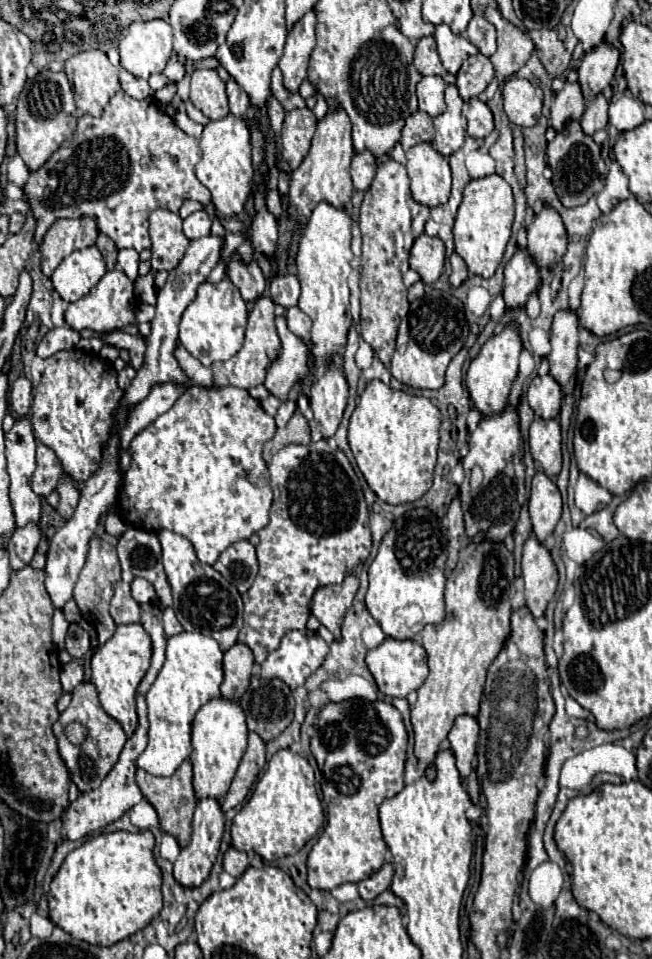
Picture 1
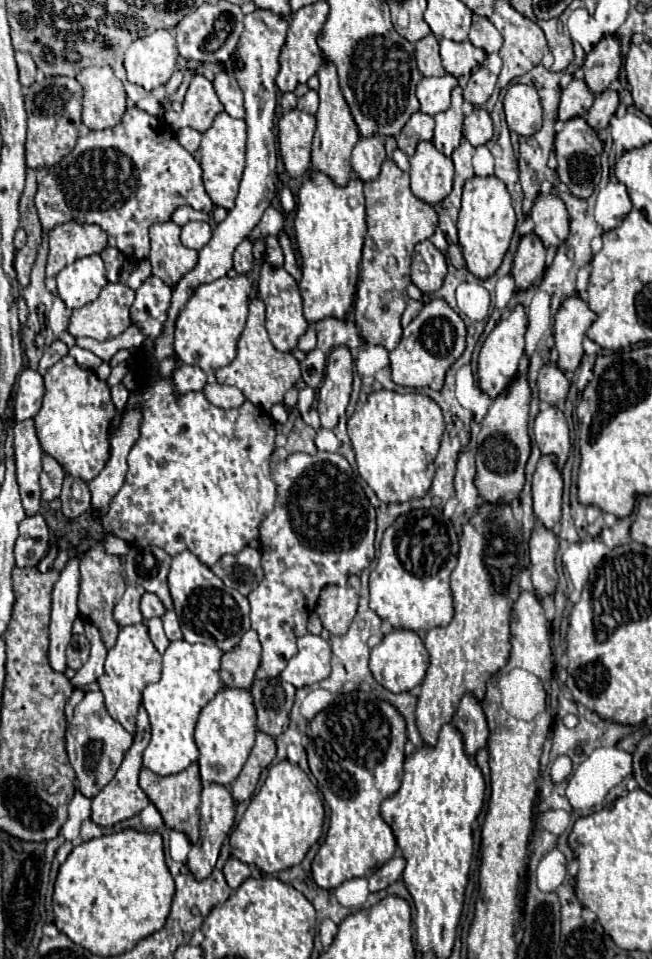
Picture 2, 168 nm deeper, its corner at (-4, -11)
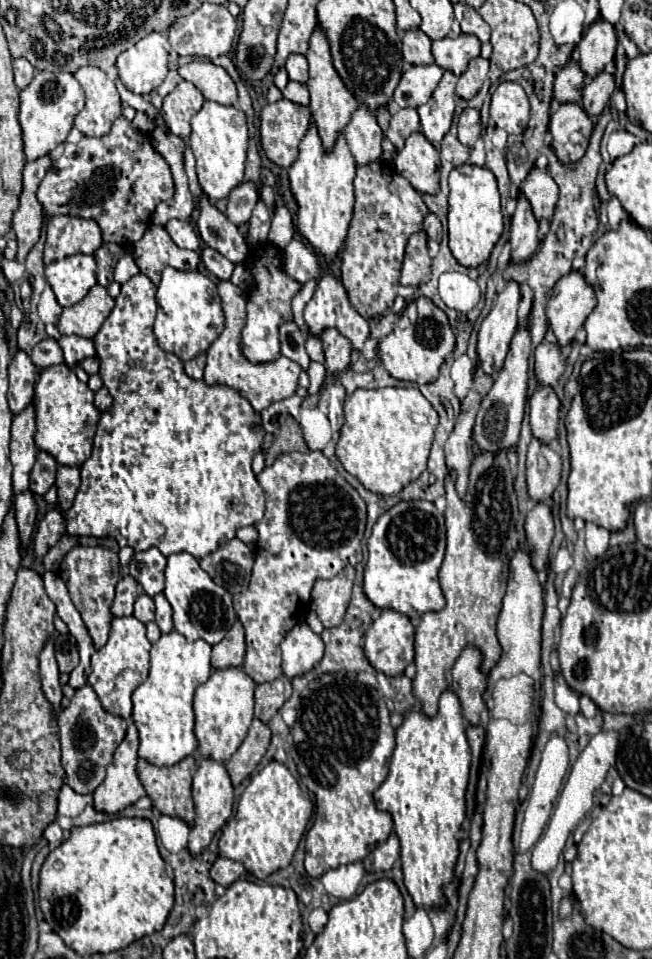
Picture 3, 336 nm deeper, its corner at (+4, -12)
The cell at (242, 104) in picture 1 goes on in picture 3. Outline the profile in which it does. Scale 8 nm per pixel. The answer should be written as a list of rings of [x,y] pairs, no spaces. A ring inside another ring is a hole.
[[[196,59],[180,65],[178,73],[182,79],[194,83],[206,99],[222,105],[236,105],[236,85],[222,67]]]

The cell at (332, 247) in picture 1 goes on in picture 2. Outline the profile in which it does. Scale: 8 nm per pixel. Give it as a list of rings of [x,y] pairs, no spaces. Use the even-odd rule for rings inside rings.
[[[316,172],[312,178],[306,178],[298,196],[294,228],[298,250],[302,256],[300,292],[308,324],[314,328],[316,322],[326,318],[346,320],[354,304],[362,246],[366,236],[362,182],[352,176],[348,186],[340,188],[320,172]]]

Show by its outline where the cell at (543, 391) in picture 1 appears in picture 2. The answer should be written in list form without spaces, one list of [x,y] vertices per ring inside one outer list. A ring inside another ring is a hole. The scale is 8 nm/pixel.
[[[546,364],[538,374],[536,386],[538,386],[538,398],[544,406],[558,406],[558,402],[566,400],[570,382],[558,370],[556,364]]]

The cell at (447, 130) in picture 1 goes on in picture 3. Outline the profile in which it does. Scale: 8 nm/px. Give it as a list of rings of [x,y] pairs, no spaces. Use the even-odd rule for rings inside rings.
[[[444,71],[436,91],[428,103],[420,105],[416,111],[420,115],[420,131],[428,141],[440,143],[448,133],[454,119],[454,87],[458,77],[452,71]]]

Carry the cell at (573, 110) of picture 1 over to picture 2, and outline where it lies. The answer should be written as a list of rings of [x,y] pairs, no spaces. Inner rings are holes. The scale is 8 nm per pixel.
[[[574,78],[564,90],[558,106],[558,120],[566,122],[570,118],[586,118],[590,106],[594,102],[594,94],[588,90],[586,82]]]

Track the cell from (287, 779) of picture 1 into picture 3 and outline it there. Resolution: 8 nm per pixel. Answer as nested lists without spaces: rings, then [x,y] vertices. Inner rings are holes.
[[[270,761],[256,771],[244,789],[236,815],[228,819],[222,829],[218,847],[220,855],[238,861],[258,879],[266,879],[270,873],[288,867],[304,831],[312,817],[312,801],[304,793],[284,763]]]

